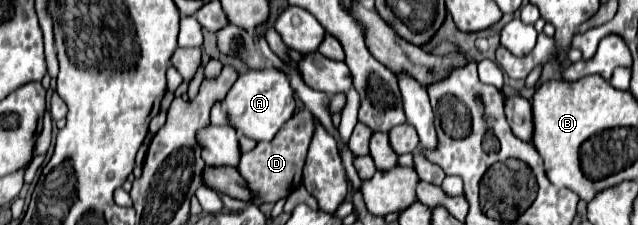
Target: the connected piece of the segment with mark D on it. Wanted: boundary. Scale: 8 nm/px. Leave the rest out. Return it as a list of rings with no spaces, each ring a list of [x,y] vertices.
[[[303,108],[289,122],[281,126],[281,130],[273,140],[259,142],[251,152],[245,152],[241,156],[241,164],[237,166],[237,170],[247,180],[251,192],[257,196],[253,204],[259,206],[265,202],[277,202],[289,196],[301,184],[301,170],[307,158],[311,136],[315,134],[313,122],[315,122],[315,116],[307,108]]]

